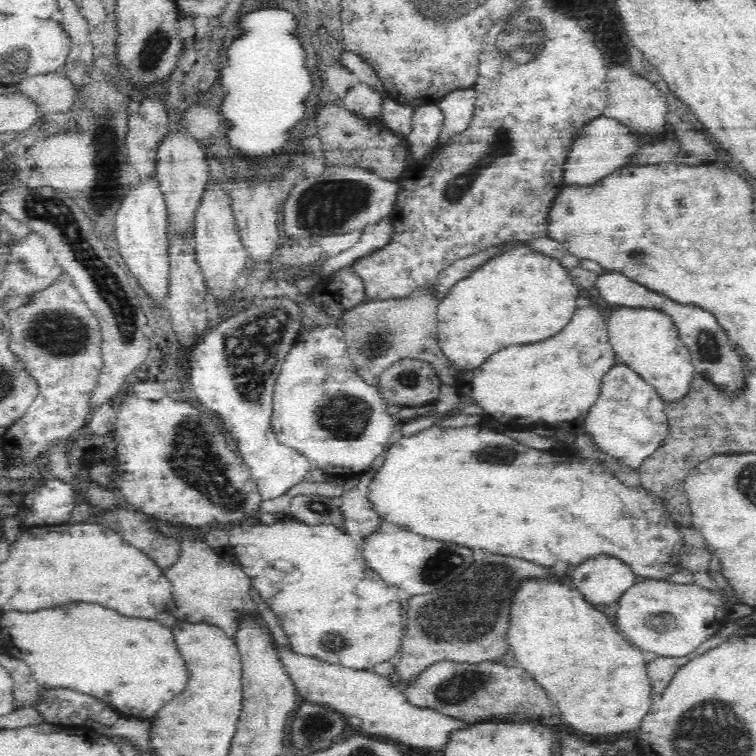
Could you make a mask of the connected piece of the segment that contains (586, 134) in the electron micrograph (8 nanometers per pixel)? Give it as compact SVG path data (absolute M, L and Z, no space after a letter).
M604 115L595 118L582 128L580 138L574 142L572 152L568 154L566 166L563 168L563 183L565 186L588 186L598 182L604 175L616 169L626 167L630 157L640 148L636 134L628 127L618 123L614 118Z

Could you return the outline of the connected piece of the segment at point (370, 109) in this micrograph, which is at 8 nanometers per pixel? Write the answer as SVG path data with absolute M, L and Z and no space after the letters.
M359 82L358 86L348 90L346 97L340 100L339 104L346 111L376 125L383 118L383 102L382 97L373 88Z

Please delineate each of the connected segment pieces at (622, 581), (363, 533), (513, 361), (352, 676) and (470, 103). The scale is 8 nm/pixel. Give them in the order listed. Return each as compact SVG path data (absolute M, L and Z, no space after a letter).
M598 554L572 570L572 588L595 605L616 603L639 580L628 564L610 554Z
M367 470L359 476L360 483L348 491L343 491L340 510L345 518L344 532L362 543L372 536L383 520L379 518L366 500L367 488L375 471Z
M592 305L582 306L574 309L568 326L552 338L532 346L526 344L502 348L500 352L494 352L494 356L490 356L480 368L468 374L459 373L455 386L460 396L467 394L473 404L478 404L485 414L490 414L502 424L510 424L512 428L518 426L520 430L538 422L562 424L572 422L588 412L590 404L594 404L594 396L598 396L598 380L616 362L615 351L609 341L606 312L600 316L598 308Z
M271 633L270 641L275 654L278 655L279 663L293 683L301 701L326 706L342 718L349 716L360 718L362 730L366 734L388 736L404 744L441 752L455 731L466 731L477 727L477 724L445 716L432 708L421 708L420 705L410 704L408 697L402 691L402 686L394 685L389 677L375 673L371 669L343 667L313 656L298 654L276 642Z
M473 87L458 89L444 96L437 106L444 114L444 124L439 144L444 144L452 136L464 132L472 120L476 102L476 91Z

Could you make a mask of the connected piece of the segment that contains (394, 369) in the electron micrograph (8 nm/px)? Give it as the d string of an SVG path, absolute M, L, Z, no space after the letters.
M402 358L378 378L380 394L400 407L424 406L436 402L442 385L437 372L426 361Z

